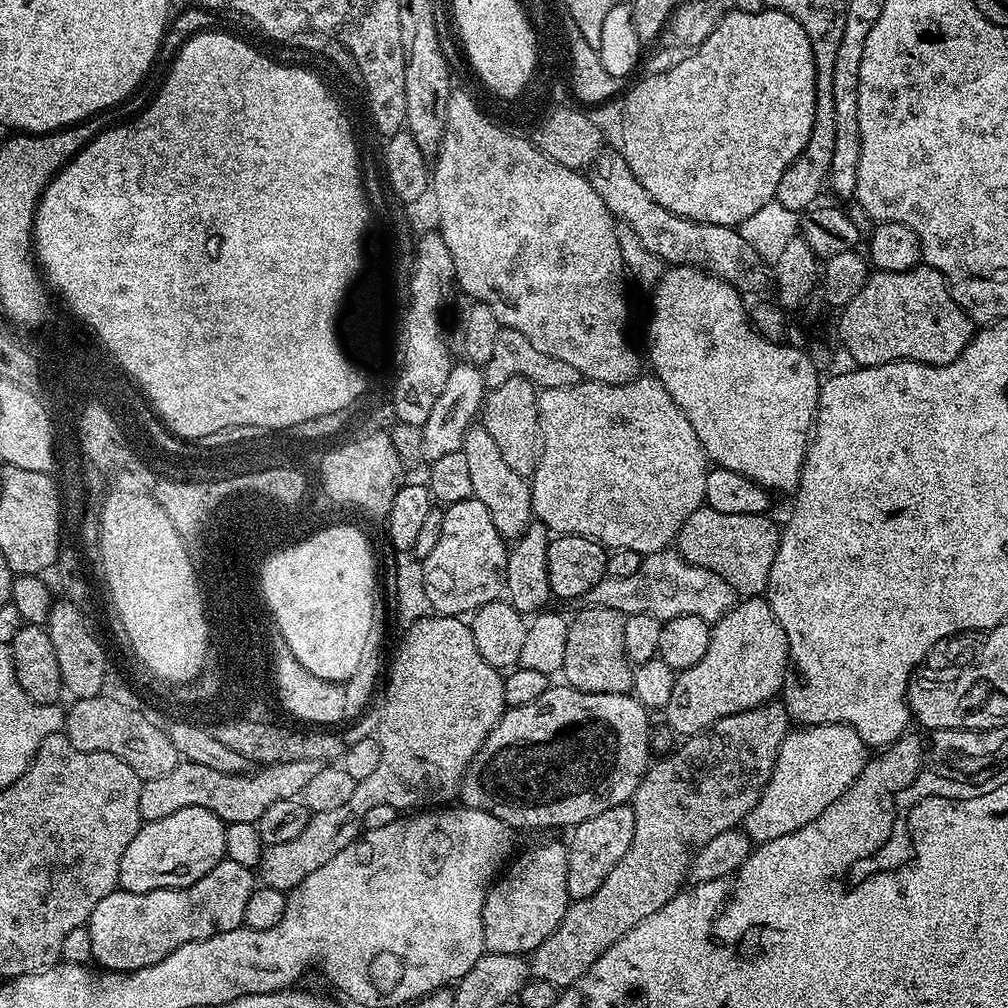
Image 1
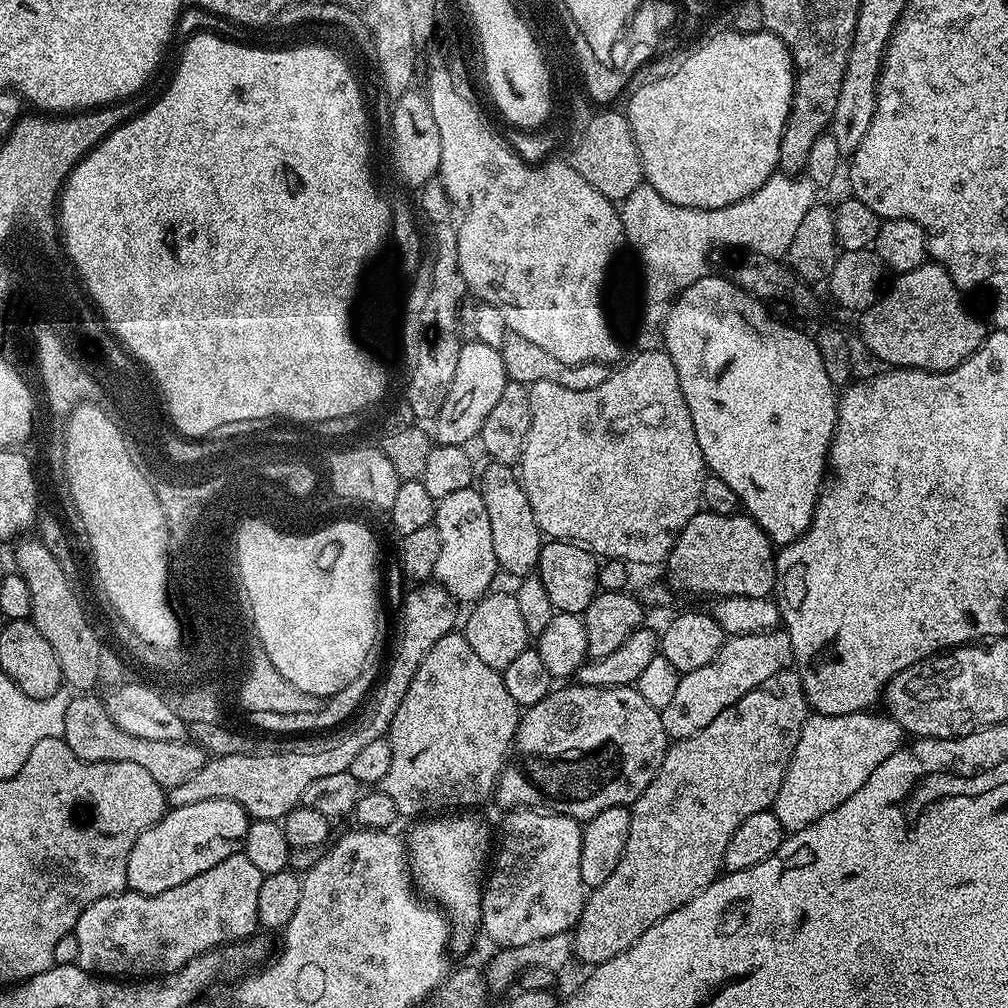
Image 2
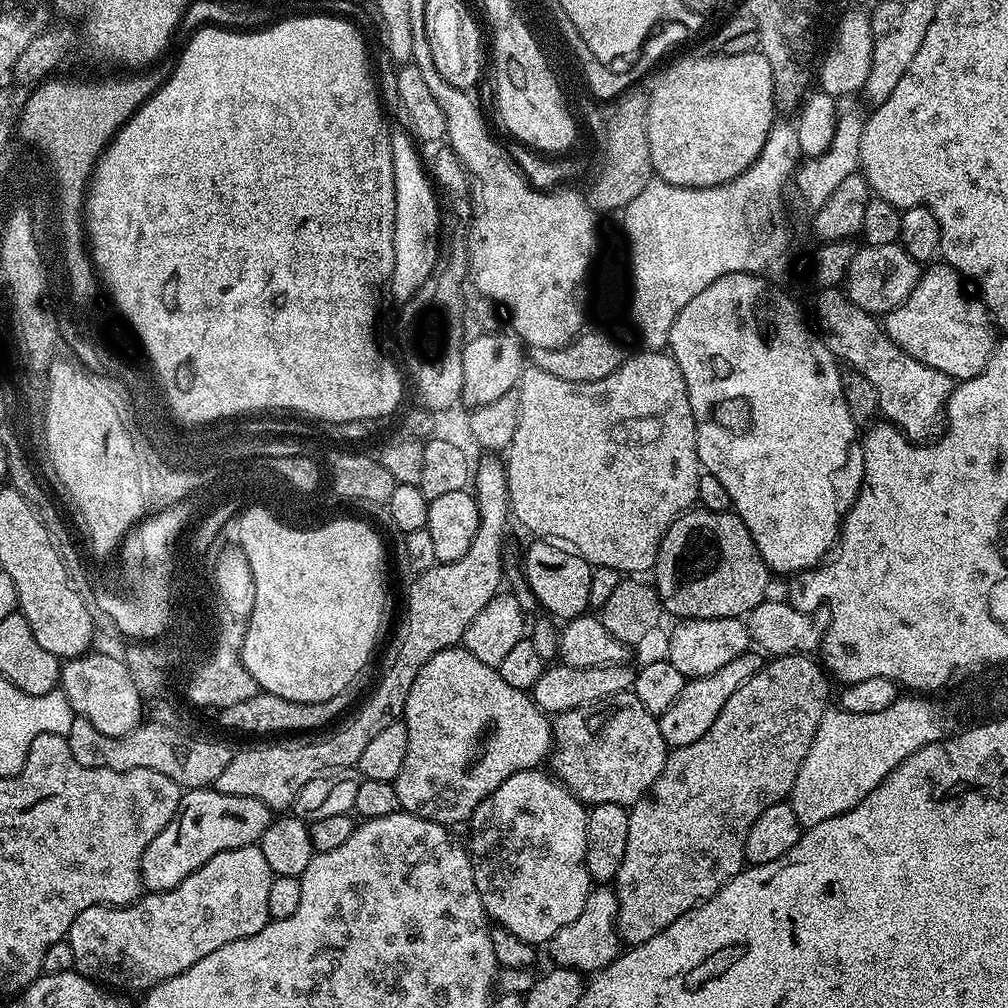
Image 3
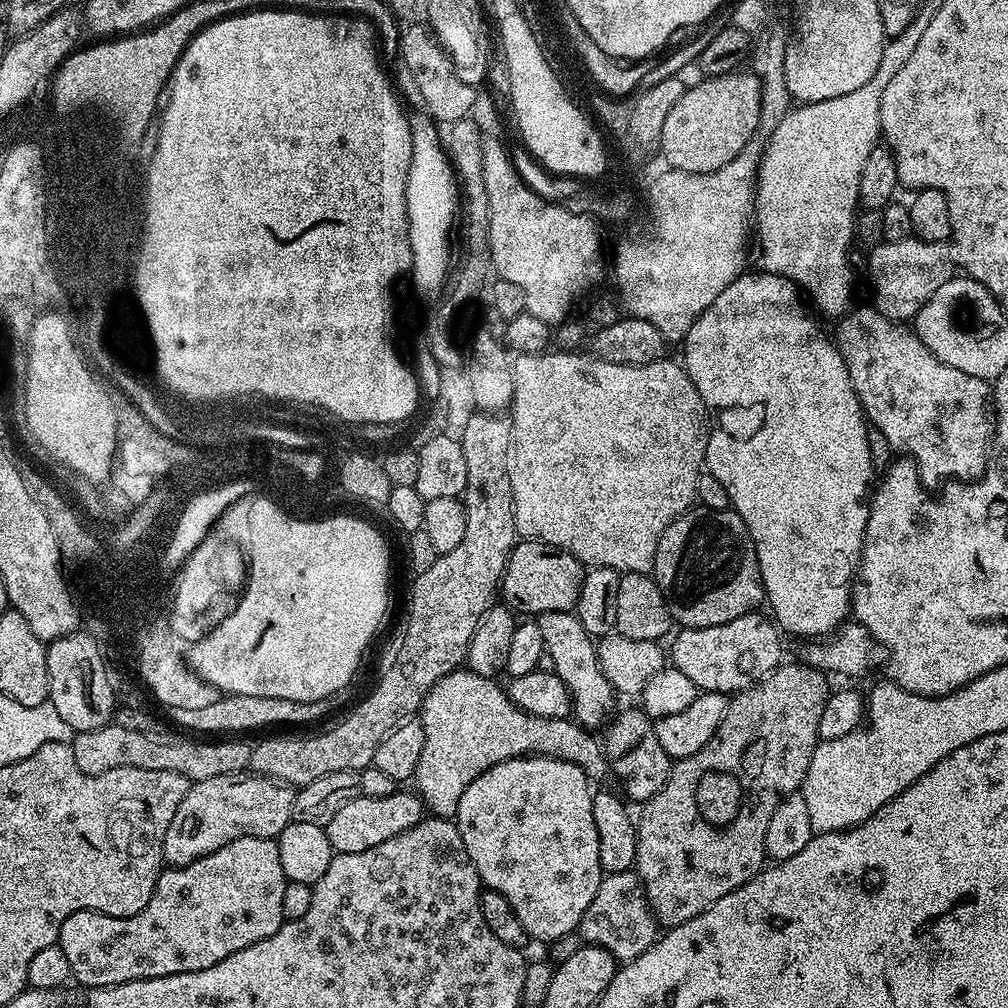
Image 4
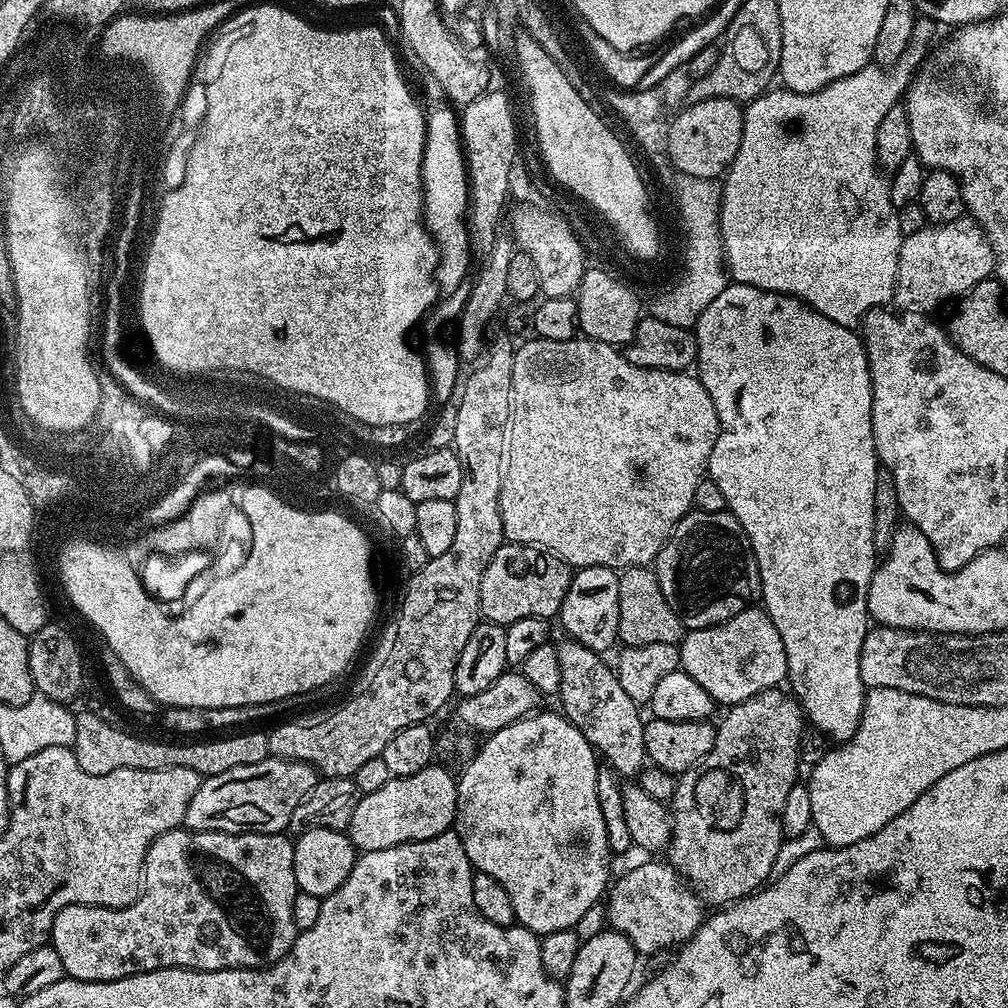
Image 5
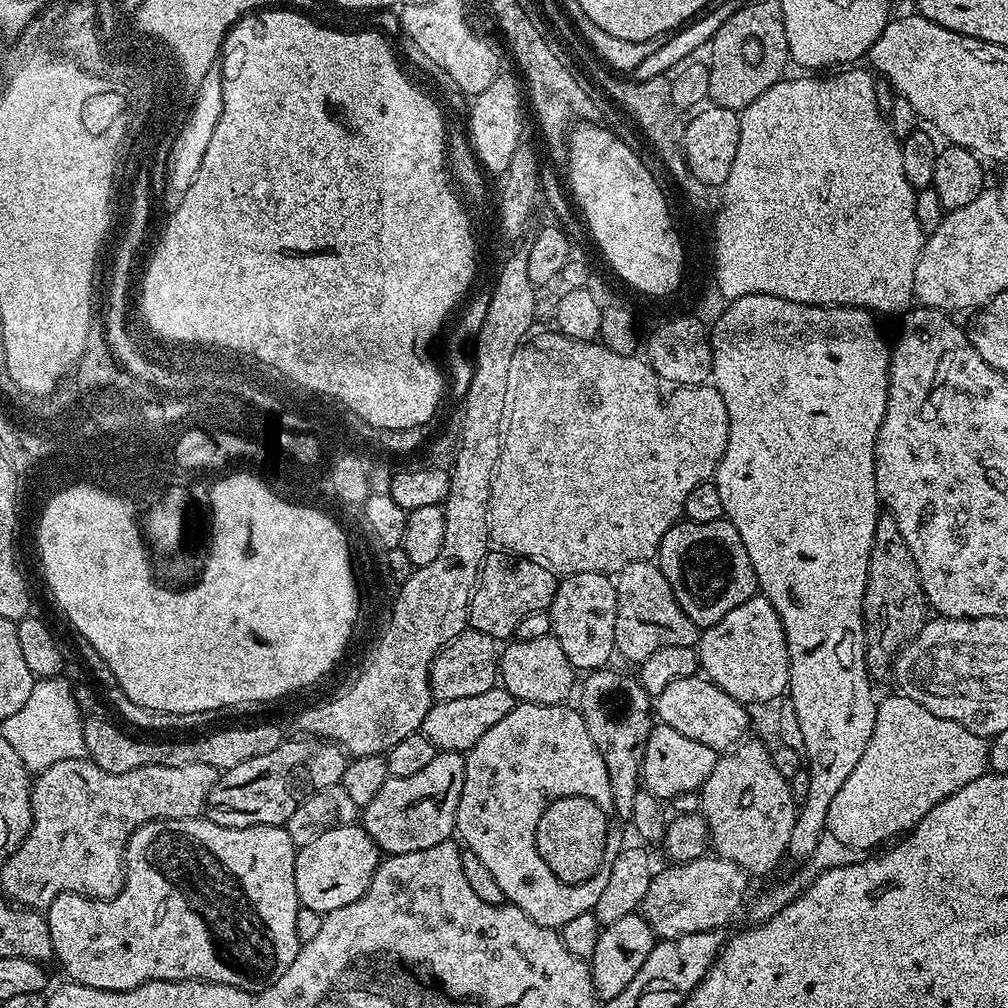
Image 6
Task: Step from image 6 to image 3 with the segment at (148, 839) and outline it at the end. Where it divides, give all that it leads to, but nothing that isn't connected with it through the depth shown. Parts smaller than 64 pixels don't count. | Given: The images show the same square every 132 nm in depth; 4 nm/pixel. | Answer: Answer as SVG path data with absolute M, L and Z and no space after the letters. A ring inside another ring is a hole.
M247 844L222 854L214 854L194 874L190 874L177 886L159 894L144 894L140 899L123 906L95 904L90 910L82 910L70 926L67 934L70 950L74 950L75 971L112 990L129 988L137 994L166 982L182 970L190 970L194 962L222 950L226 942L238 942L238 938L250 938L267 926L270 919L270 882L273 874L266 857L256 844Z

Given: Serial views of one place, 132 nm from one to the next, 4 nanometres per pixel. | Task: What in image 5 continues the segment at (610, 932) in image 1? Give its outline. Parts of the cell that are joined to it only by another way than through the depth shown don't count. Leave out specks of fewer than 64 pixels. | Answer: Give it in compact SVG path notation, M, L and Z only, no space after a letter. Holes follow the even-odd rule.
M779 687L767 688L765 692L754 694L742 702L731 705L724 716L724 721L716 724L716 737L714 746L706 758L702 758L692 768L679 773L676 781L676 792L672 795L670 801L670 811L672 813L672 840L668 843L666 849L667 863L676 869L676 873L681 878L688 881L688 885L696 892L697 896L708 906L727 906L736 903L737 900L744 899L745 896L751 896L753 892L764 887L769 883L773 875L772 867L776 864L776 859L780 856L780 843L786 840L784 827L782 826L782 806L786 806L786 794L798 783L796 771L800 768L800 735L806 729L806 717L803 708L796 703L795 699L787 691Z

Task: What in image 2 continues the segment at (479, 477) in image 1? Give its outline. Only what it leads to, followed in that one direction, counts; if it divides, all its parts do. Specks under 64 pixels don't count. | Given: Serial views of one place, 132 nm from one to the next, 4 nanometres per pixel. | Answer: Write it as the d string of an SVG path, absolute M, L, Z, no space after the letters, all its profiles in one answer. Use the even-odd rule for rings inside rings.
M492 462L487 466L481 484L479 481L478 491L483 496L490 519L496 565L503 573L506 571L516 576L515 578L523 578L535 571L535 566L540 560L544 536L537 526L537 520L517 473L507 464Z

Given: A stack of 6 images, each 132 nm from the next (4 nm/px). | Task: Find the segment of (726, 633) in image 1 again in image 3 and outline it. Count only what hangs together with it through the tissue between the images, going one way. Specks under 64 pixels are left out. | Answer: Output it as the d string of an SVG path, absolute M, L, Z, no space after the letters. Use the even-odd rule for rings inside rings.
M755 651L743 652L741 656L734 658L734 662L722 666L722 670L714 670L714 674L698 676L685 683L682 694L678 694L678 702L674 702L674 706L670 706L670 710L666 710L658 718L662 738L669 749L690 746L690 742L698 742L698 738L702 738L702 734L706 734L706 730L714 726L714 718L722 714L722 706L726 706L730 694L734 694L734 690L738 690L742 682L750 682L750 678L754 678L756 671L761 668L762 660L759 658L761 659Z

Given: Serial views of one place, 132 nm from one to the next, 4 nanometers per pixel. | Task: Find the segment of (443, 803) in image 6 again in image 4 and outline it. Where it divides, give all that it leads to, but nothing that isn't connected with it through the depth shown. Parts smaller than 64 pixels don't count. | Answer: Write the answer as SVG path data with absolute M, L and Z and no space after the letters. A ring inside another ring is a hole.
M397 790L394 794L386 794L386 798L370 798L356 795L346 806L341 806L323 827L326 838L330 838L333 853L362 854L362 850L374 850L386 838L394 838L394 834L402 834L425 819L426 809L415 791Z

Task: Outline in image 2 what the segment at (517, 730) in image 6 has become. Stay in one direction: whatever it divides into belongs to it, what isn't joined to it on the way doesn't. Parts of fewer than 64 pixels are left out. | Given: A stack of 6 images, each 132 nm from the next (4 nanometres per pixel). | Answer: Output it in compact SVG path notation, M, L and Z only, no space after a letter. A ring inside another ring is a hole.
M522 807L509 811L505 816L508 817L500 828L500 836L498 832L498 847L480 893L479 927L483 935L485 932L500 948L513 948L526 946L526 942L538 942L538 938L550 938L550 934L572 932L580 923L586 899L580 869L581 821L569 816L560 816L556 812Z

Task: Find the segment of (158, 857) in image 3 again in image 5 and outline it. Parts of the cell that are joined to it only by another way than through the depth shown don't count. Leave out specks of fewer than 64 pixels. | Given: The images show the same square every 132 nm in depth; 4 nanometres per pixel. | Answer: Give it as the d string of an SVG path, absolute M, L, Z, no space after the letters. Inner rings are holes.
M269 758L254 766L234 766L226 774L205 776L186 806L183 827L192 832L275 832L287 829L294 810L314 790L318 773L301 760Z

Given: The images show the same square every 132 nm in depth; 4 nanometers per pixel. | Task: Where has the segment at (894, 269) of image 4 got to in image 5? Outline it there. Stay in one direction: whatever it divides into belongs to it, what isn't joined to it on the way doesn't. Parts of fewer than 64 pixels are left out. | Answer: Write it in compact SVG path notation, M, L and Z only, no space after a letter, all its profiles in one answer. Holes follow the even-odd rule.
M967 215L958 217L954 222L946 222L935 226L926 226L922 230L918 230L918 234L910 234L904 236L900 241L900 257L898 258L898 274L896 275L896 291L894 293L895 303L900 303L905 309L932 310L928 308L936 308L939 304L944 304L947 300L955 301L961 296L965 296L974 286L978 286L978 282L989 279L994 272L994 261L992 258L992 249L988 247L988 239L984 237L984 231L976 224L975 220Z

